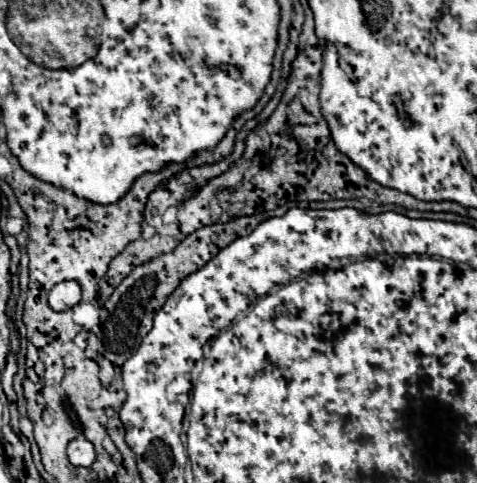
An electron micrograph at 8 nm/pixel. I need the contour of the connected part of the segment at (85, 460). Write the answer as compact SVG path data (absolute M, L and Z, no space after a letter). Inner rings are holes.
M79 435L67 445L67 457L75 467L89 467L95 461L95 449L83 435Z

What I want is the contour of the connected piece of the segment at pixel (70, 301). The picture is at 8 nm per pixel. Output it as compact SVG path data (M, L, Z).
M63 281L57 283L51 291L49 291L49 307L53 311L67 311L73 305L79 303L81 299L81 287L75 281Z

